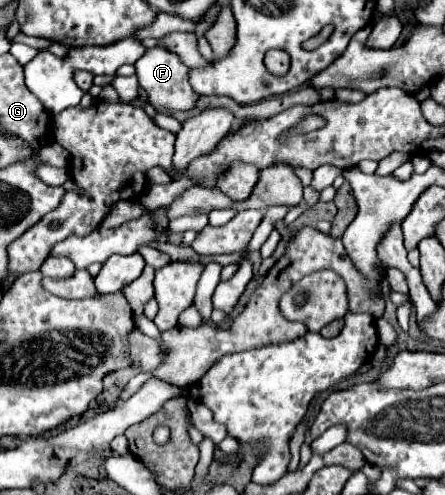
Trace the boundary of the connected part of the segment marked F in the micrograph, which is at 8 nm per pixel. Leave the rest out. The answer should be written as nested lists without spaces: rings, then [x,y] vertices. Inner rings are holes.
[[[162,46],[148,48],[146,54],[136,62],[136,76],[138,76],[140,86],[148,92],[150,104],[154,106],[154,110],[158,114],[166,114],[166,116],[172,116],[174,112],[188,112],[188,110],[196,108],[200,94],[196,94],[192,90],[192,86],[188,82],[188,72],[190,72],[190,68],[180,60],[180,56]]]

